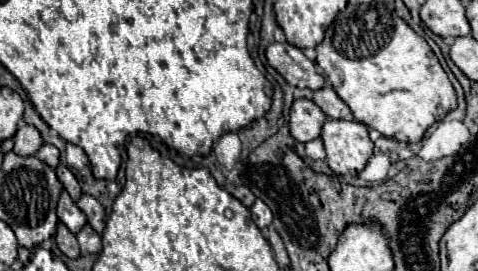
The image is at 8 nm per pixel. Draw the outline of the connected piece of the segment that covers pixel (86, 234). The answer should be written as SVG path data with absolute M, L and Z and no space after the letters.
M85 225L77 233L77 241L81 245L81 255L97 255L97 253L101 253L101 237L99 237L99 233L93 231L91 225Z

